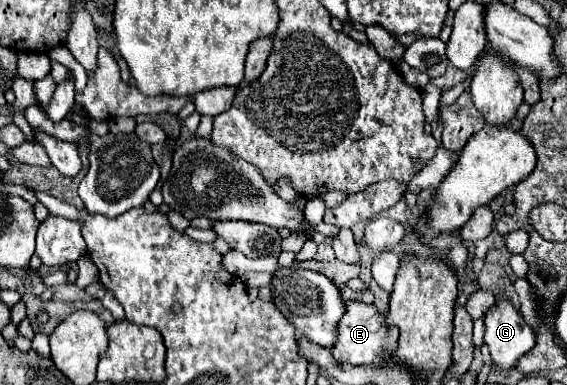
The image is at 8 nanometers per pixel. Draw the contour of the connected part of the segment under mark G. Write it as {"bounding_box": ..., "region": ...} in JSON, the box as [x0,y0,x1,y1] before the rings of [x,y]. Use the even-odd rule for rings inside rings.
{"bounding_box":[483,296,535,368],"region":[[[503,296],[503,302],[495,302],[491,308],[483,312],[485,320],[485,344],[489,346],[491,358],[499,368],[513,368],[513,364],[535,346],[535,332],[525,322],[521,312]]]}

